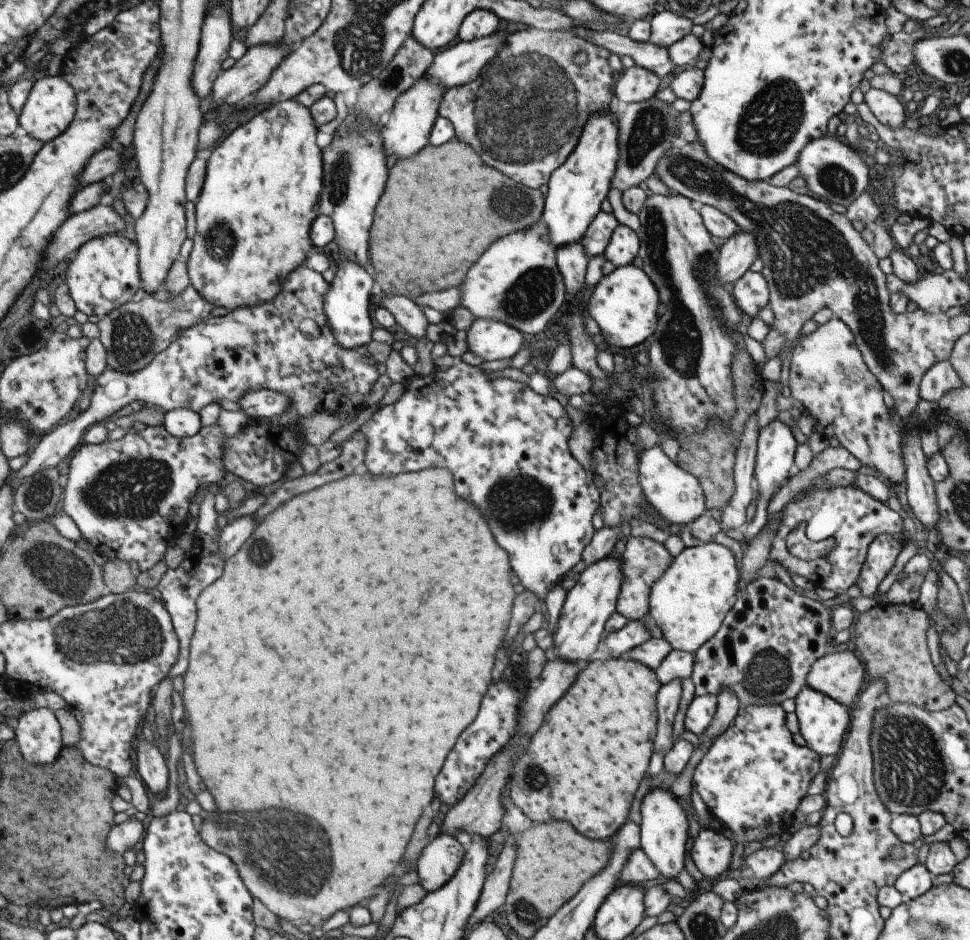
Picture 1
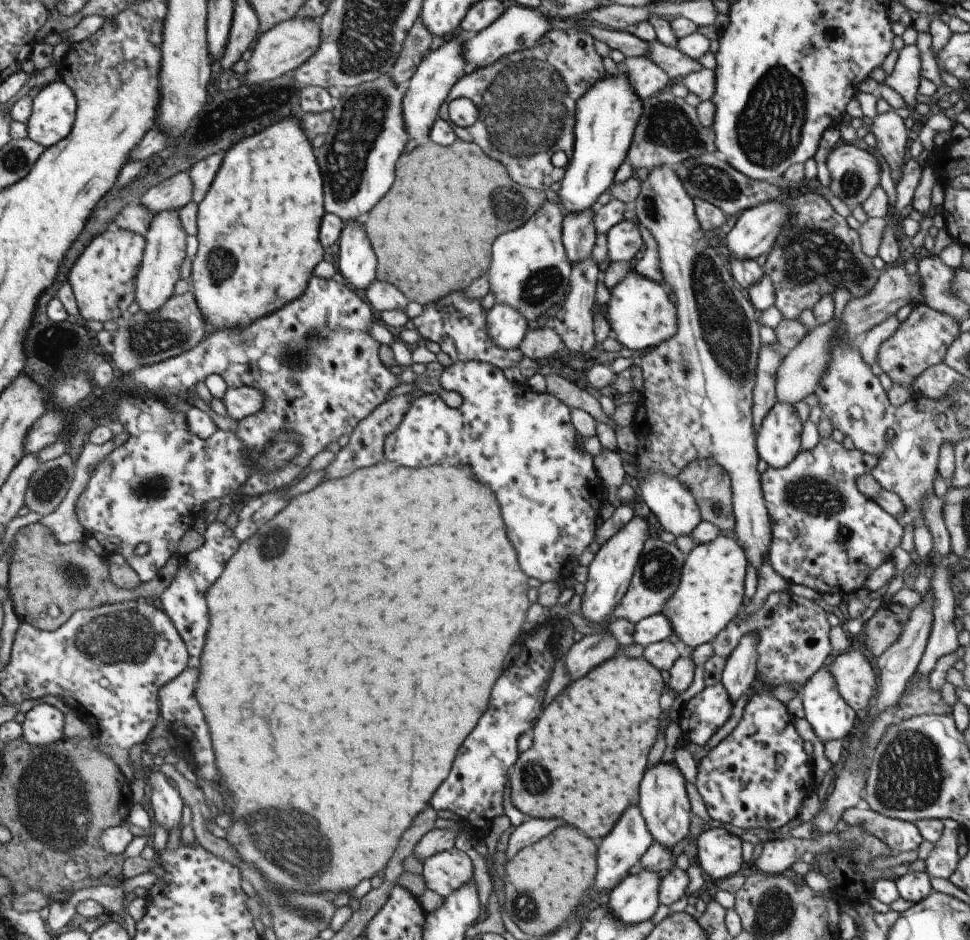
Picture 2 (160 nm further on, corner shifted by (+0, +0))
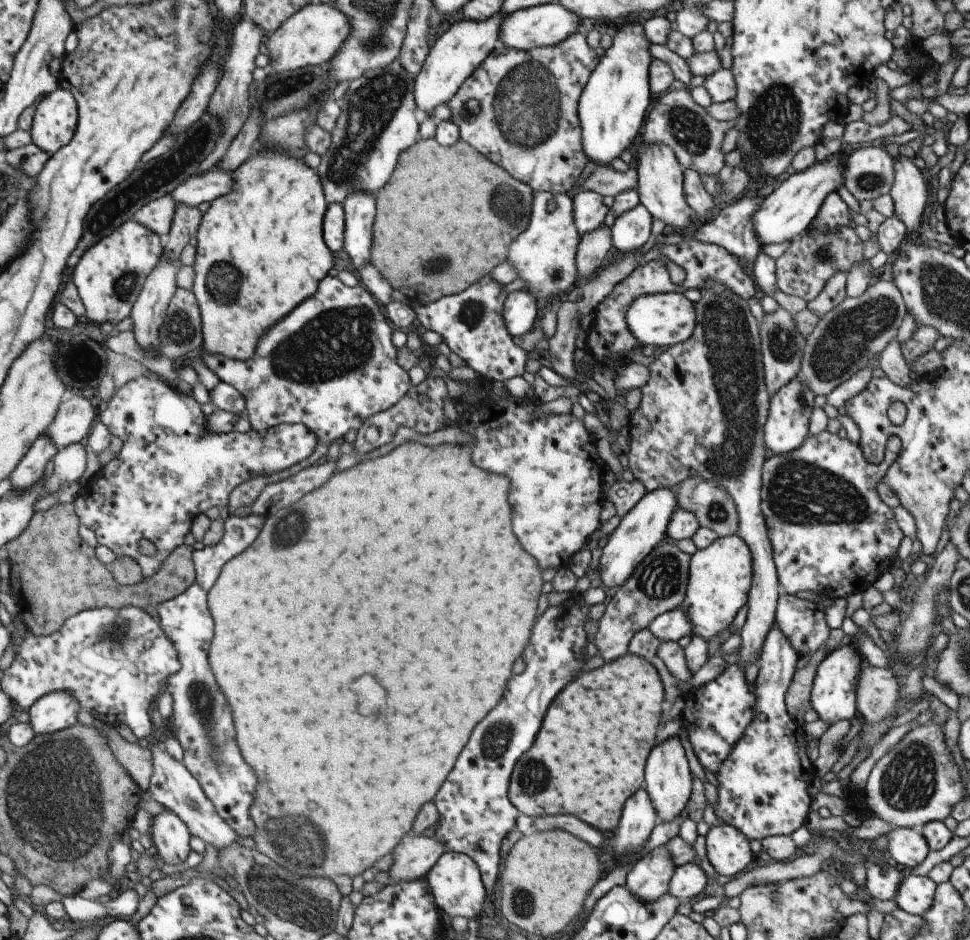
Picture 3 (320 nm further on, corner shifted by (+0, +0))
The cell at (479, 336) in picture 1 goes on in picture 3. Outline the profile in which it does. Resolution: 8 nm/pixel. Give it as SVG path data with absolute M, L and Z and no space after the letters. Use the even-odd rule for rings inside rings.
M526 290L510 292L504 300L501 312L507 332L513 337L529 331L533 326L538 307L536 298Z

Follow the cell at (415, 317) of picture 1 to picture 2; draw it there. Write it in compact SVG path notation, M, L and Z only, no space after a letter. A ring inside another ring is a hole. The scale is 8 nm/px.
M373 279L363 290L365 298L374 313L381 311L399 309L405 312L405 305L408 303L406 296L399 292L395 285L387 284L387 281Z

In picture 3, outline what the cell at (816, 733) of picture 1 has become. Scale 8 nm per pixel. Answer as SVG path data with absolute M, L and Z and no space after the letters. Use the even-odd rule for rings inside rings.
M848 641L825 654L825 658L816 666L809 695L810 707L816 712L819 719L829 725L838 720L849 720L856 711L856 684L864 662L853 642Z

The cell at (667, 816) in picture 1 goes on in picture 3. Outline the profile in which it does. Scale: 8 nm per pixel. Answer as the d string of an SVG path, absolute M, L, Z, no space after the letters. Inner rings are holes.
M677 735L655 743L646 758L644 764L644 784L652 807L656 810L658 822L670 821L677 816L686 806L692 785L692 774L687 767L687 758L683 753L683 747Z

